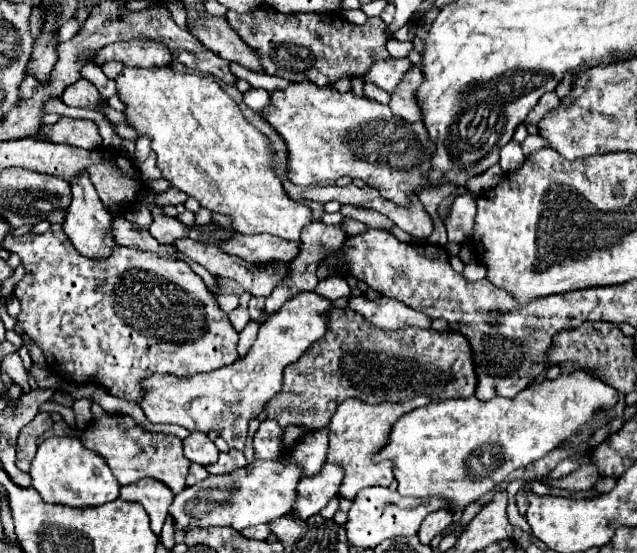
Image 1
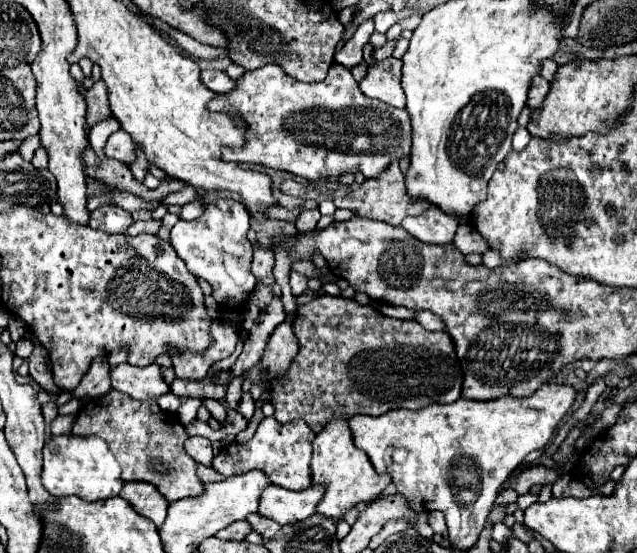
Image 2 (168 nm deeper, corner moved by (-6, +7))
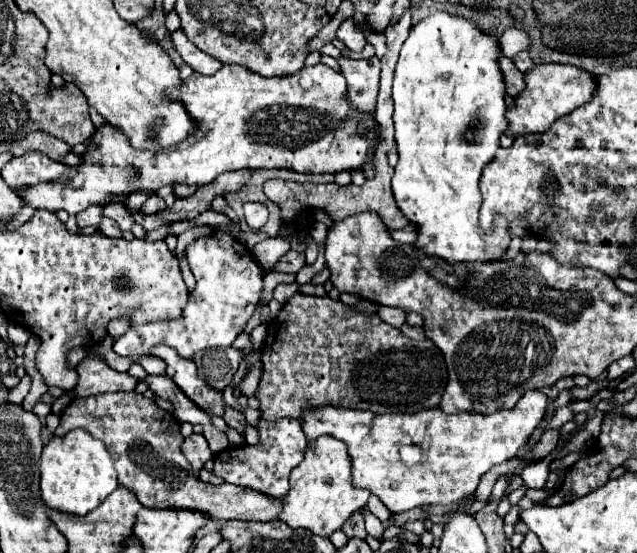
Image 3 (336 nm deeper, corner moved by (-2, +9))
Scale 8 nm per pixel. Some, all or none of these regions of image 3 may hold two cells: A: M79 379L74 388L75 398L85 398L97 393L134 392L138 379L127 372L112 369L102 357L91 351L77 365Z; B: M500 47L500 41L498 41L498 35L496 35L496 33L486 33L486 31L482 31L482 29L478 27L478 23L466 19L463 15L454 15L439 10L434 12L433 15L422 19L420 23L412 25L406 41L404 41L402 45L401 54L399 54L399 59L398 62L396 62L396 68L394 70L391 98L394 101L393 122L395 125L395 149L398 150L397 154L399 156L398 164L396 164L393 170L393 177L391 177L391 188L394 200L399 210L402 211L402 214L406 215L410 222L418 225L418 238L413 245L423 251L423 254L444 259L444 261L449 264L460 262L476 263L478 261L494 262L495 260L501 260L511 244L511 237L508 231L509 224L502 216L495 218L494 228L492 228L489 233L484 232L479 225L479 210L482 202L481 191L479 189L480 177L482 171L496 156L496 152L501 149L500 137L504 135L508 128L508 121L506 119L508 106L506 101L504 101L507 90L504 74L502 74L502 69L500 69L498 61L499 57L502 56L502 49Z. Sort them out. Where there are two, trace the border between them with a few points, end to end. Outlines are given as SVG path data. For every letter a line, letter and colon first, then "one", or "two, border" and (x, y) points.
A: one
B: one

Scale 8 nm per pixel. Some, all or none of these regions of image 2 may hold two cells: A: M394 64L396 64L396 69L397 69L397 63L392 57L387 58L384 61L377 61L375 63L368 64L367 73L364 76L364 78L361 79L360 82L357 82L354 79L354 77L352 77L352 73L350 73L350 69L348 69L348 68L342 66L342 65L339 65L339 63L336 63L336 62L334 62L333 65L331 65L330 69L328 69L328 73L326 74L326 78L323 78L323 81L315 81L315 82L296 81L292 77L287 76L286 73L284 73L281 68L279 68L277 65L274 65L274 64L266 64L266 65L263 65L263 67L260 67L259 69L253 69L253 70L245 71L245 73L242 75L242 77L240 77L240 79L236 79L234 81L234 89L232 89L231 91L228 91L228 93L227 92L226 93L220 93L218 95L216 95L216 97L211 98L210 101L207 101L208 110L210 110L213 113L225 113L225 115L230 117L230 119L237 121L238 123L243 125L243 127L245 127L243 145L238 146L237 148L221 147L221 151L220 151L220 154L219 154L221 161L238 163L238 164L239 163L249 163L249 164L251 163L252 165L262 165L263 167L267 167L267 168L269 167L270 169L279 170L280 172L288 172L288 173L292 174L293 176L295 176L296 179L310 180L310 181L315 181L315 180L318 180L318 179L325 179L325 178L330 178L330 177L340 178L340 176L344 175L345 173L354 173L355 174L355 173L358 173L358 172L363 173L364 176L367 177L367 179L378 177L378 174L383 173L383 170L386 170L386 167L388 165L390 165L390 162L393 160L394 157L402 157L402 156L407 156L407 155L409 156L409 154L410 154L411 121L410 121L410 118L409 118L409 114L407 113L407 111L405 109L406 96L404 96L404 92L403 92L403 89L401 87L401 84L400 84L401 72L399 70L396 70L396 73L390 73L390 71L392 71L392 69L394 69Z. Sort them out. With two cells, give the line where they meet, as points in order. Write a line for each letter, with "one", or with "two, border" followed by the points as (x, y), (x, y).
A: two, border (359, 82), (359, 89), (368, 97), (377, 98), (391, 106), (404, 108)

